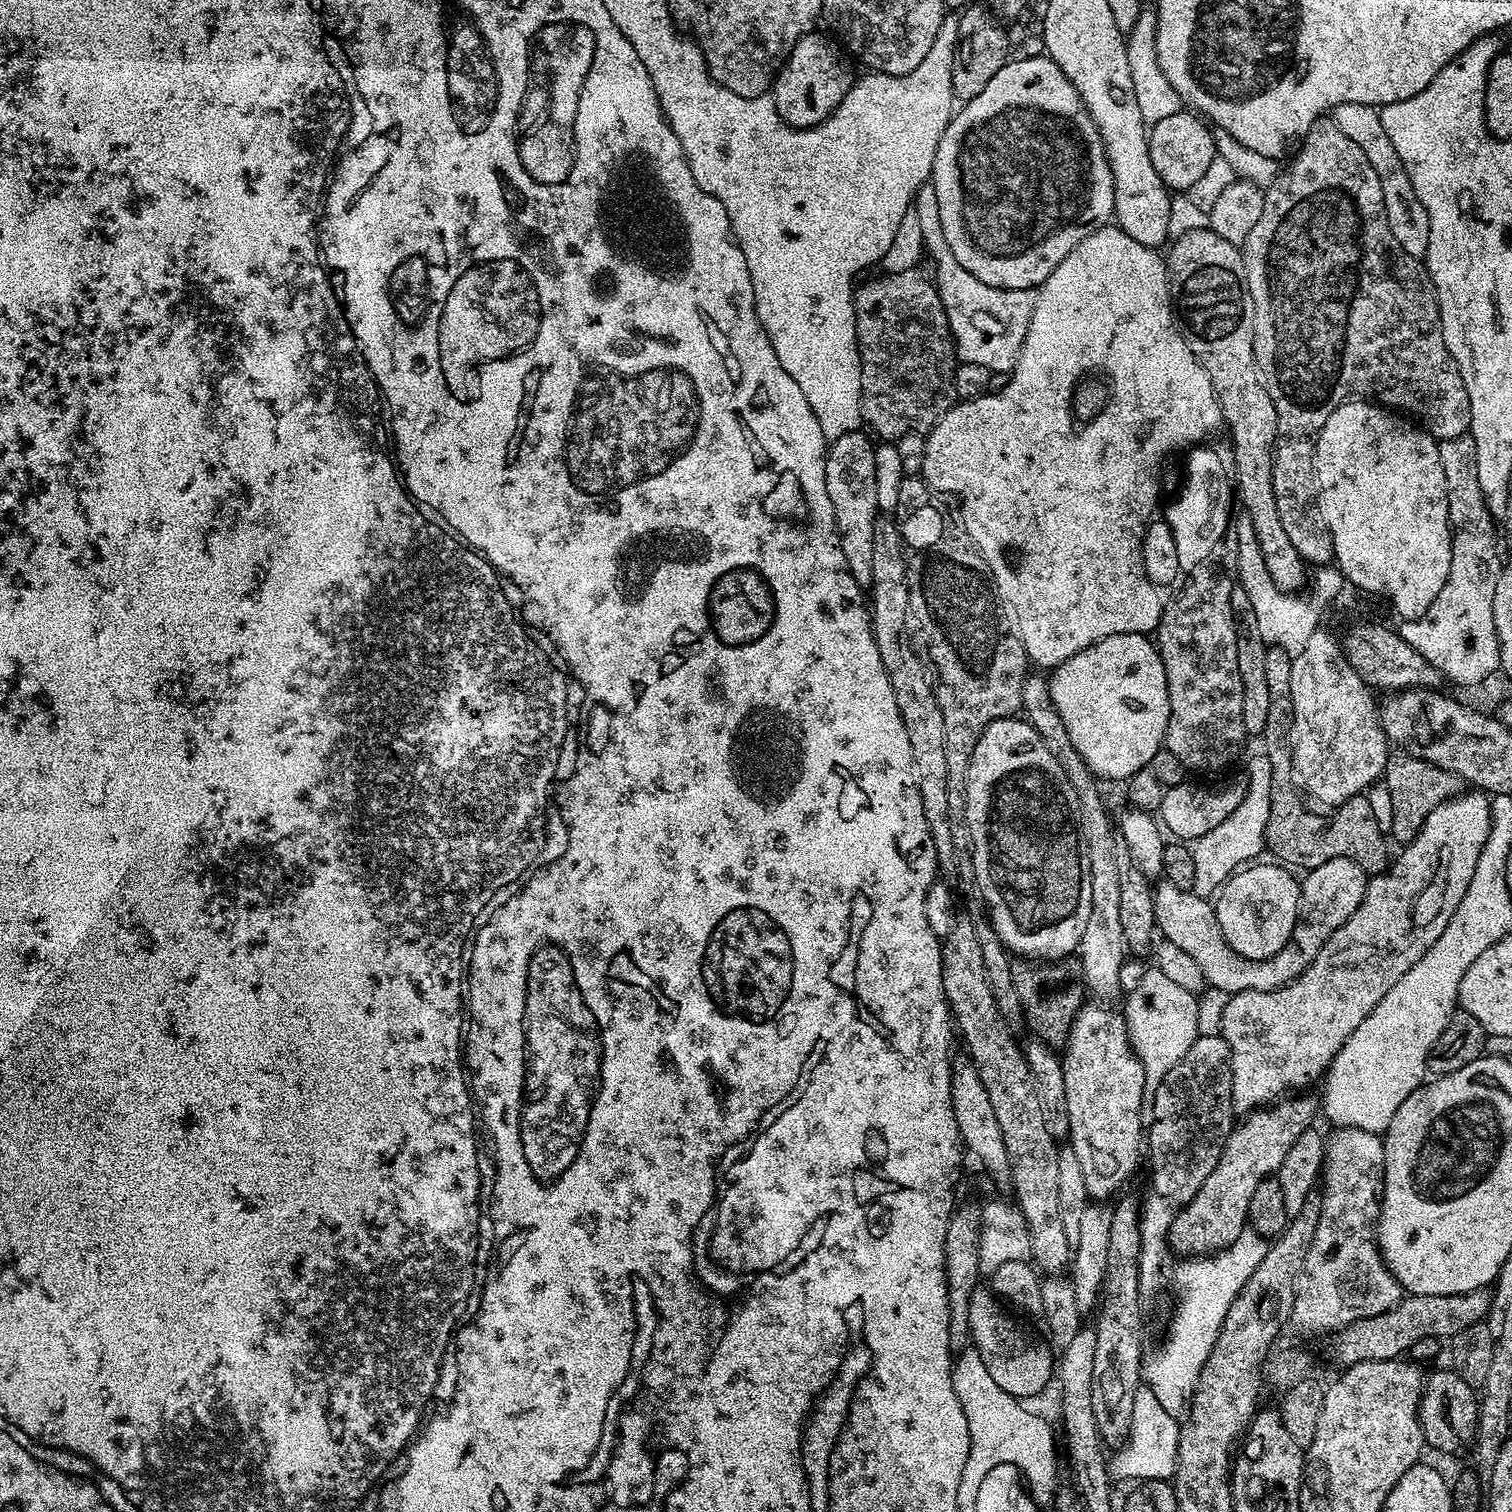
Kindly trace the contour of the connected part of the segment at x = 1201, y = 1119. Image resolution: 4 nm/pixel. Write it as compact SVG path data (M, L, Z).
M1201 1034L1197 1036L1194 1046L1190 1046L1190 1050L1186 1050L1184 1057L1178 1061L1172 1069L1166 1074L1166 1078L1162 1078L1162 1082L1155 1085L1153 1094L1150 1096L1150 1112L1152 1108L1152 1125L1146 1128L1146 1164L1152 1167L1152 1189L1155 1195L1167 1200L1173 1206L1183 1206L1191 1202L1194 1194L1198 1194L1198 1190L1202 1190L1202 1182L1206 1182L1206 1178L1210 1178L1210 1170L1214 1170L1214 1166L1218 1166L1218 1158L1222 1154L1225 1142L1228 1141L1228 1135L1231 1134L1234 1127L1234 1109L1232 1107L1232 1059L1230 1058L1230 1046L1224 1041L1224 1037L1219 1034L1207 1036Z

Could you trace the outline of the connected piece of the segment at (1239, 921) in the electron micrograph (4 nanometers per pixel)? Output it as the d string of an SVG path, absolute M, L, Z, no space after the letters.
M1253 862L1234 873L1221 886L1214 900L1218 926L1220 933L1224 935L1224 941L1231 946L1233 952L1245 956L1247 960L1265 960L1278 954L1278 950L1282 950L1282 946L1286 946L1286 942L1292 937L1292 931L1300 915L1301 881L1295 880L1290 874L1292 872L1283 863L1260 863Z

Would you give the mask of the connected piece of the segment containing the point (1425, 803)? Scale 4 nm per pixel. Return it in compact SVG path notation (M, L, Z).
M1403 750L1389 755L1382 784L1388 787L1388 804L1392 807L1392 836L1400 846L1409 844L1417 836L1430 810L1434 810L1444 800L1461 795L1466 788L1466 781L1458 774L1442 770L1417 756L1409 756Z

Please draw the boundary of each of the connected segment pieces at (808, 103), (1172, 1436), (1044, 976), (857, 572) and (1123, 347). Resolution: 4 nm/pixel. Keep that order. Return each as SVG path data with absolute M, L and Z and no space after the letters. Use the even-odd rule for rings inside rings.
M820 30L804 35L793 46L792 53L776 75L776 83L770 89L778 114L791 128L813 128L815 124L820 124L832 114L842 102L842 98L846 98L846 94L852 89L853 61L831 35L825 35L823 36Z
M1137 1390L1132 1394L1131 1426L1116 1457L1111 1457L1110 1472L1117 1481L1167 1480L1176 1475L1180 1424L1162 1408L1152 1392ZM1117 1476L1117 1477L1116 1477Z
M1016 958L1013 961L1012 988L1020 999L1025 1022L1032 1027L1031 1035L1053 1050L1067 1045L1068 1032L1082 1007L1082 988L1077 983L1077 961L1072 958L1059 962L1037 962L1027 958ZM1075 980L1077 985L1072 984Z
M864 430L847 432L827 445L824 461L826 462L826 494L830 494L830 506L836 519L836 535L840 537L842 554L846 558L846 566L861 589L872 587L874 574L874 522L878 515L878 493L874 482L873 441L868 441L869 433Z
M1118 226L1102 227L1078 242L1078 246L1074 246L1074 250L1070 250L1070 254L1062 258L1054 274L1050 274L1050 278L1046 278L1046 282L1036 292L1034 314L1030 318L1024 345L1016 360L1016 367L1005 380L1008 381L1004 388L997 392L992 390L973 400L961 399L953 404L952 409L927 433L922 479L929 489L949 492L950 495L965 500L976 511L976 521L970 526L970 536L980 536L980 544L984 544L980 555L984 557L987 571L994 583L994 594L1003 597L1003 605L1014 624L1014 635L1022 642L1024 653L1035 667L1037 664L1040 668L1051 670L1107 636L1155 633L1160 624L1162 596L1159 596L1161 593L1143 568L1142 548L1146 525L1154 516L1152 507L1160 496L1160 467L1171 452L1176 452L1179 448L1191 449L1207 441L1207 436L1214 435L1219 428L1221 431L1225 427L1224 415L1214 394L1210 374L1206 374L1198 358L1194 358L1178 327L1172 293L1168 291L1168 265L1165 257L1157 249L1142 246L1142 242L1134 242L1134 238L1130 238L1130 234L1126 234ZM1004 548L1016 548L1016 552L1020 552L1016 568L1008 564L1008 556L1012 556L1012 552L1004 552Z

